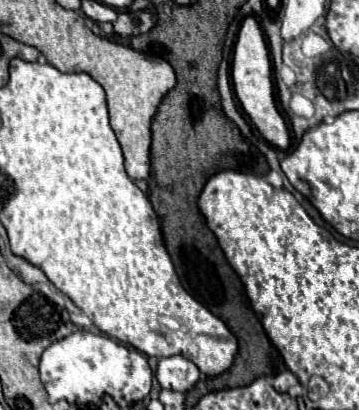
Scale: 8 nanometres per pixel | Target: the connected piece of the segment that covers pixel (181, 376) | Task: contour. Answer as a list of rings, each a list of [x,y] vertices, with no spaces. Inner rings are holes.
[[[169,356],[159,360],[155,378],[159,386],[165,390],[187,392],[195,386],[195,382],[199,380],[199,374],[201,374],[199,368],[191,360],[183,356]]]

